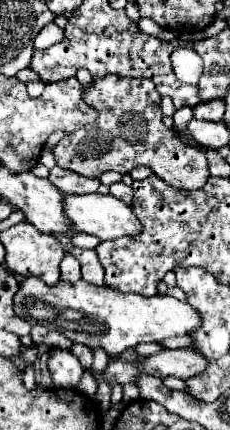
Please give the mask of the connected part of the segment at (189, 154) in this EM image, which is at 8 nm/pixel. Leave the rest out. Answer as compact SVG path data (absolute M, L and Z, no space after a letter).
M108 75L96 81L94 89L84 93L84 101L100 111L98 123L84 125L60 139L54 147L58 167L70 169L84 177L100 177L106 171L118 171L124 175L136 165L146 165L172 187L184 191L204 187L210 177L206 155L200 147L182 143L180 133L162 123L160 99L162 97L150 79Z

